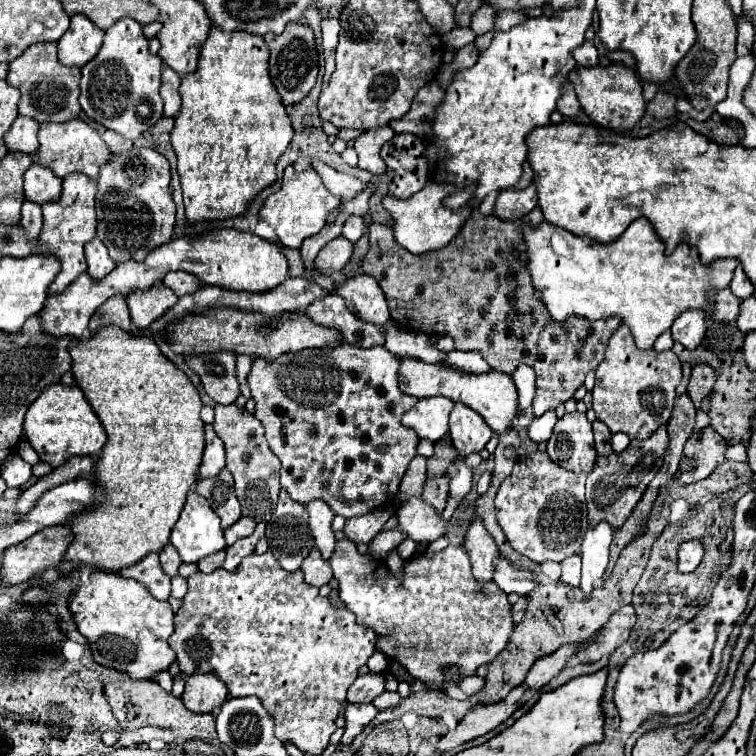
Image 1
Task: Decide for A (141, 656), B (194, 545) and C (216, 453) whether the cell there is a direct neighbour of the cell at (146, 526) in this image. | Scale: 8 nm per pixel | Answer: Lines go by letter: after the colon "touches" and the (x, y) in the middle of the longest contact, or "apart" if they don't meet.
A: touches (105, 570)
B: touches (179, 514)
C: touches (203, 451)

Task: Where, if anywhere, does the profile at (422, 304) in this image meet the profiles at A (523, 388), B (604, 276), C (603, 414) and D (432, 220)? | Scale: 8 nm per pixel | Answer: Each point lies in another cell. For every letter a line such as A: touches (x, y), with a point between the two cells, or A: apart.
A: touches (535, 378)
B: touches (576, 316)
C: touches (606, 347)
D: touches (434, 249)

